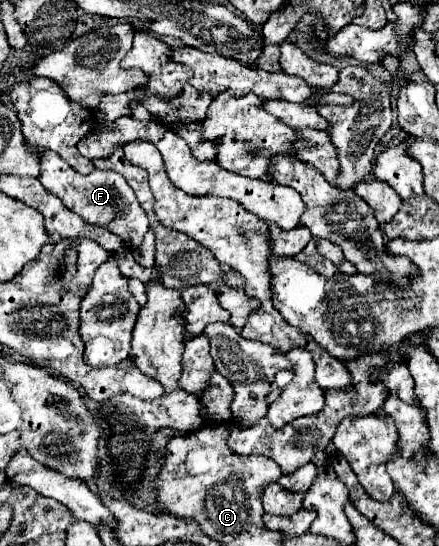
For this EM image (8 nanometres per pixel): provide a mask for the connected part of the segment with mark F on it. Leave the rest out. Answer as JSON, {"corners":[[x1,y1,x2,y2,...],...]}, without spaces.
{"corners":[[45,150,41,154,41,184,51,194,59,196,61,202,79,214,83,220,89,220,89,224,101,224,103,228,109,228,115,236,119,236,125,244,125,248,139,248,143,242,143,236,149,228,149,220,145,216,145,210,141,204,137,204,137,196,133,188,127,184,127,180,115,172,115,170,99,170,95,168,91,174,79,174,75,172,61,156,57,156,51,150]]}

